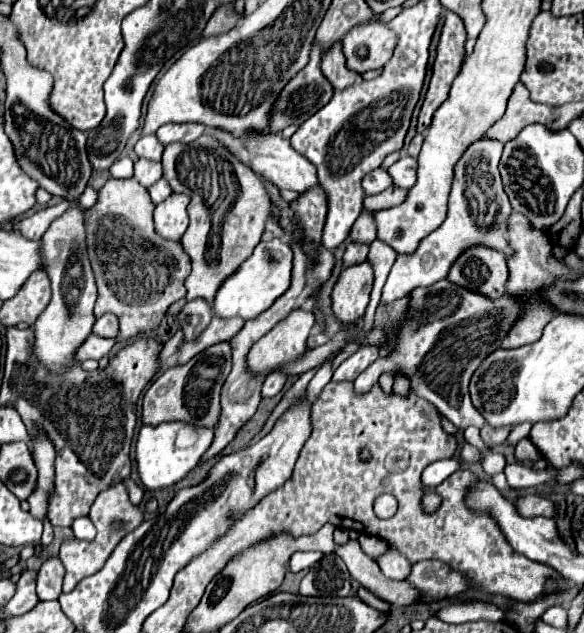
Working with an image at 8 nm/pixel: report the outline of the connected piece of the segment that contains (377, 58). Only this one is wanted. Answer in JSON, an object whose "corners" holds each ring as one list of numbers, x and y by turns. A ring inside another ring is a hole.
{"corners":[[373,20,369,24,357,24,343,38,343,54,347,66,359,74,381,68,395,50,397,34,387,28,385,22]]}

